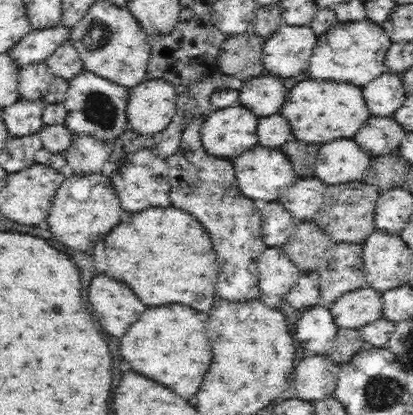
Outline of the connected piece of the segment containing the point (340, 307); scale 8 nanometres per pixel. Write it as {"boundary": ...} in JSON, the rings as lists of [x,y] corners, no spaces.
{"boundary":[[[370,286],[339,296],[329,309],[338,329],[361,329],[383,318],[381,293]]]}

